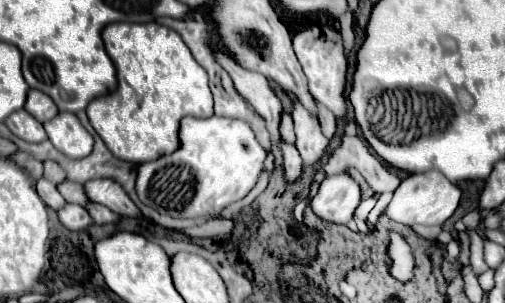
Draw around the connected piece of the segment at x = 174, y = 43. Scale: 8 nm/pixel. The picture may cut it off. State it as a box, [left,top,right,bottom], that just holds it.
[89,22,213,164]

